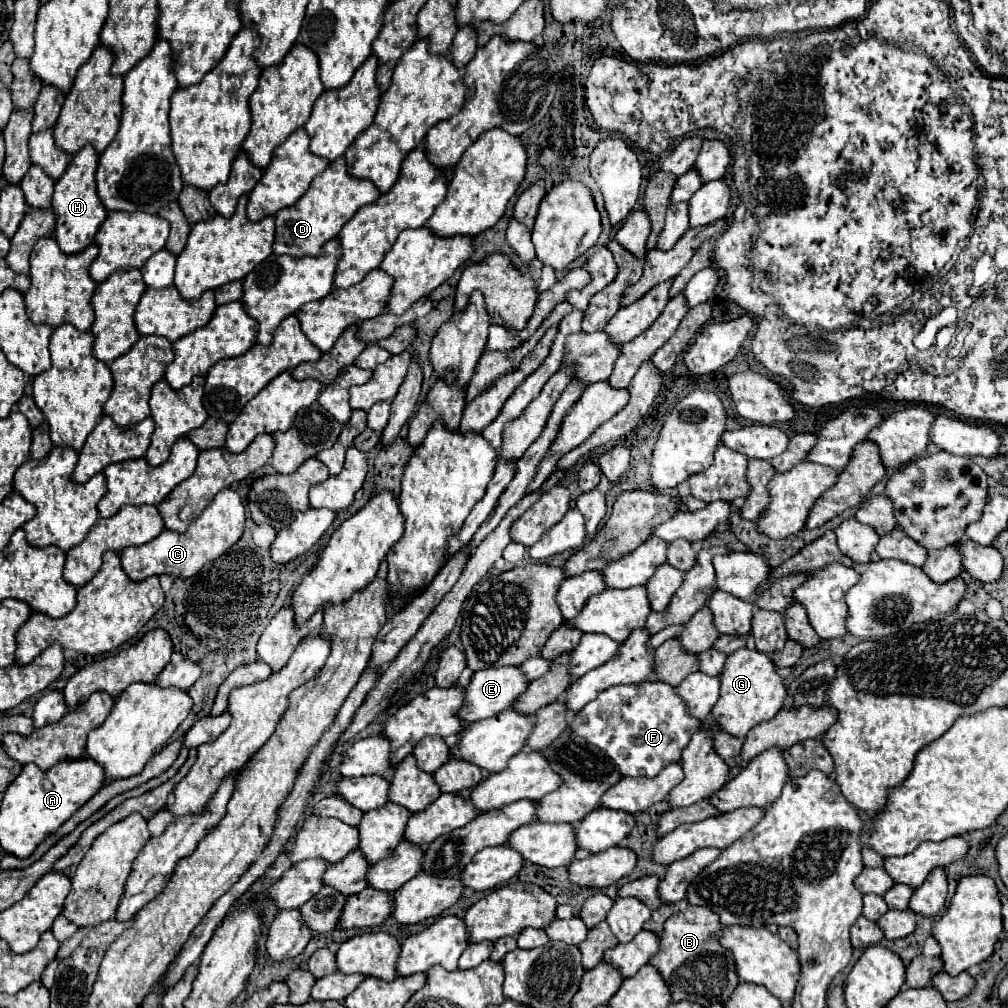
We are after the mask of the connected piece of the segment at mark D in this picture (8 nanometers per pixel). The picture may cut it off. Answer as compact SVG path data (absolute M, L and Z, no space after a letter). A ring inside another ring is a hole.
M340 157L338 161L332 161L322 175L314 177L310 189L304 193L302 199L298 199L292 207L286 207L276 213L276 241L274 241L274 255L290 255L290 257L314 257L320 253L322 245L336 237L336 233L342 229L354 213L374 203L380 197L378 189L372 181L350 177L346 171L346 161Z

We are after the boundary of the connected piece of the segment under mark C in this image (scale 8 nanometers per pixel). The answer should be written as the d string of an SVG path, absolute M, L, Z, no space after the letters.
M224 489L212 499L212 503L202 511L202 515L184 533L162 531L150 543L144 543L138 547L126 547L120 553L122 569L132 581L144 581L146 577L164 575L164 573L174 575L174 577L192 577L208 561L218 559L242 537L244 521L246 521L246 509L238 493L234 489Z

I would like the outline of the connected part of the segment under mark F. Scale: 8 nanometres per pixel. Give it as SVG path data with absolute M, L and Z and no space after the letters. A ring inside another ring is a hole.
M662 681L610 687L580 709L570 723L570 731L602 749L624 777L656 777L666 765L680 761L682 749L698 729L700 721L686 713L674 687Z

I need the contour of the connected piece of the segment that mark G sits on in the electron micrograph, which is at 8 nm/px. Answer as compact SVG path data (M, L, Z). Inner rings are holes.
M742 647L734 653L728 653L724 667L718 673L718 679L720 679L720 697L712 707L710 715L720 725L722 731L732 733L738 739L744 739L754 725L770 721L770 717L774 717L784 705L786 687L776 673L776 665L770 661L768 655L760 651L750 651Z

